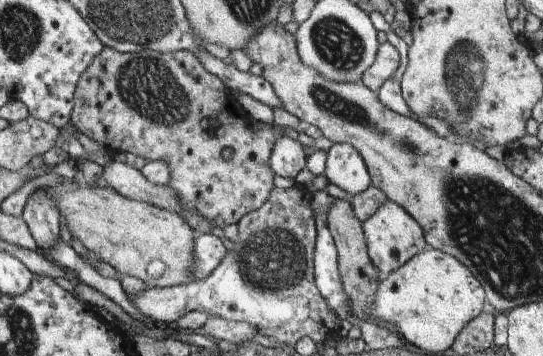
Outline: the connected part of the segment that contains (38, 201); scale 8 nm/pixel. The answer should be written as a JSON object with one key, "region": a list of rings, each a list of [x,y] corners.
{"region":[[[36,190],[30,195],[22,215],[39,251],[52,248],[60,239],[58,207],[45,191]]]}

